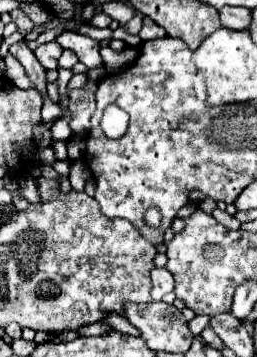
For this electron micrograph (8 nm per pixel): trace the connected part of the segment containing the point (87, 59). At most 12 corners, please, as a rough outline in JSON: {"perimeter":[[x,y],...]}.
{"perimeter":[[64,32],[62,48],[76,52],[88,68],[102,64],[100,42],[90,36]]}

